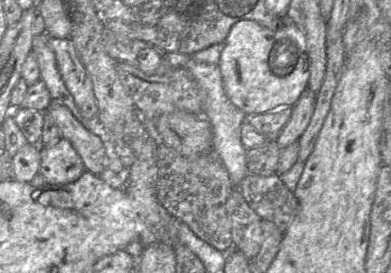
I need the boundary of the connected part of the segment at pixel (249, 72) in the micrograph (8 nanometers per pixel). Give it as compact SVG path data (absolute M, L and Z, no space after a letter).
M285 19L276 30L252 20L240 20L231 27L223 45L218 62L223 86L231 102L246 116L292 107L306 90L310 75L306 38L303 31L289 19Z

